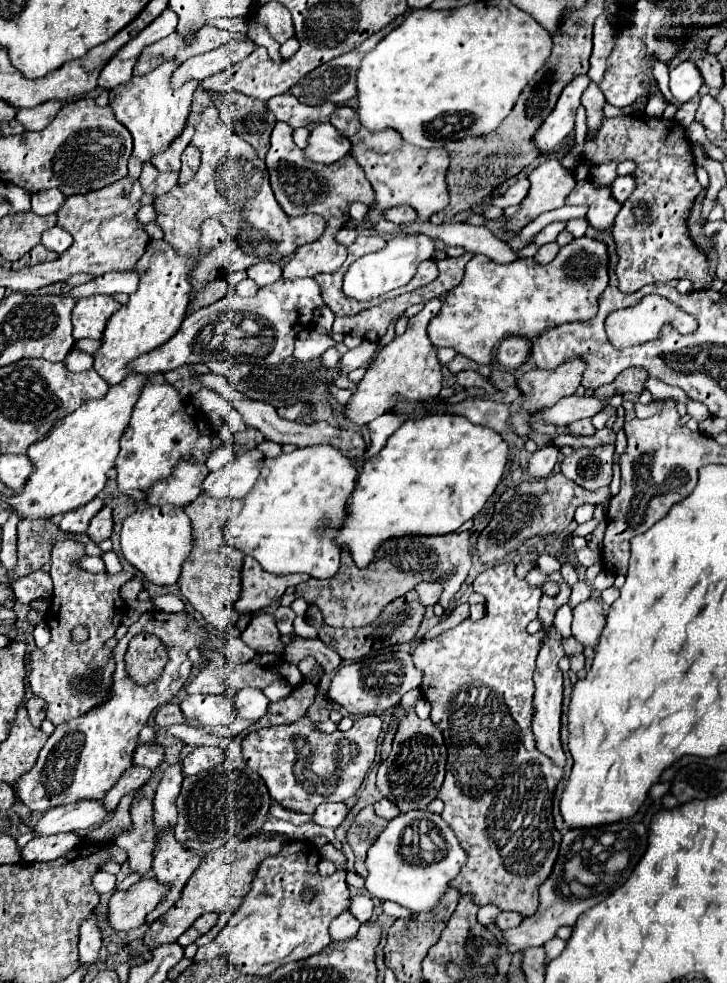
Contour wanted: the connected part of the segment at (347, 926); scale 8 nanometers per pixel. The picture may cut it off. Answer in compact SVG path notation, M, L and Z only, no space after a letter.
M344 911L330 923L330 937L336 941L350 939L352 935L356 935L358 927L360 927L360 921L352 915L352 911Z

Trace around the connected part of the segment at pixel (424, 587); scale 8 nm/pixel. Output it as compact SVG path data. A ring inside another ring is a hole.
M420 583L420 587L416 587L416 591L420 595L420 603L424 607L432 607L434 603L438 603L442 583Z

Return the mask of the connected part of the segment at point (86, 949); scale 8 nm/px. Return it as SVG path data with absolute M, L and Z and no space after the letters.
M92 911L88 915L88 919L80 921L80 941L78 941L78 949L80 949L80 963L90 965L94 963L94 959L98 957L98 949L102 945L102 933L96 921L96 913Z

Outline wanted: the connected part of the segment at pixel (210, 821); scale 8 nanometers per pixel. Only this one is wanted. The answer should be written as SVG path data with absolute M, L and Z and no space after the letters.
M236 735L232 739L232 745L224 753L222 763L184 779L178 797L178 825L176 825L176 841L180 845L184 845L184 841L206 843L224 837L230 837L232 841L244 841L256 835L266 823L270 811L270 793L262 777L246 767L242 759L240 741L242 735Z

